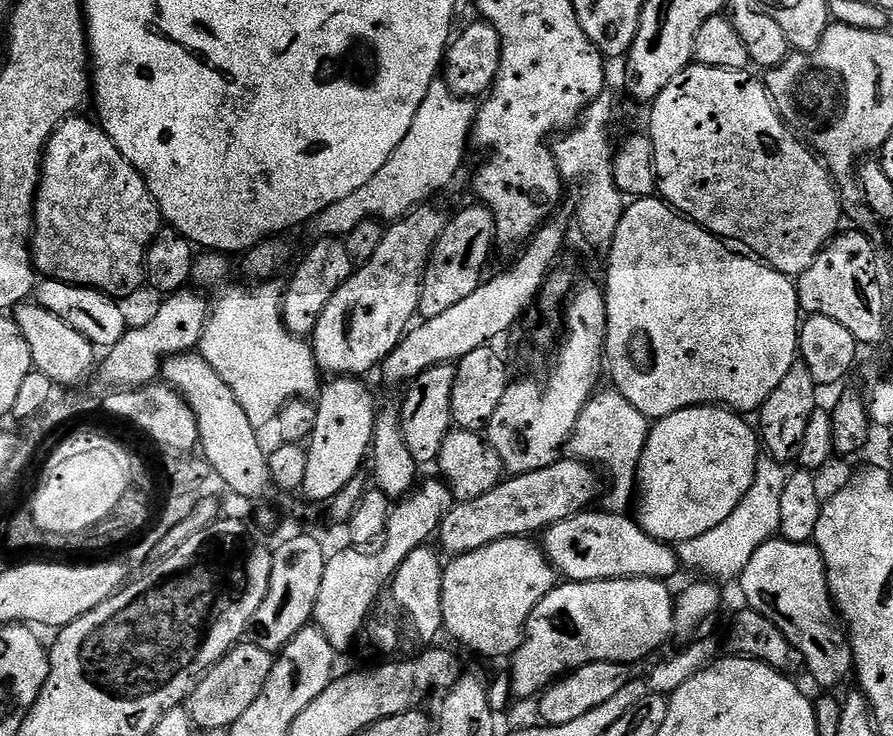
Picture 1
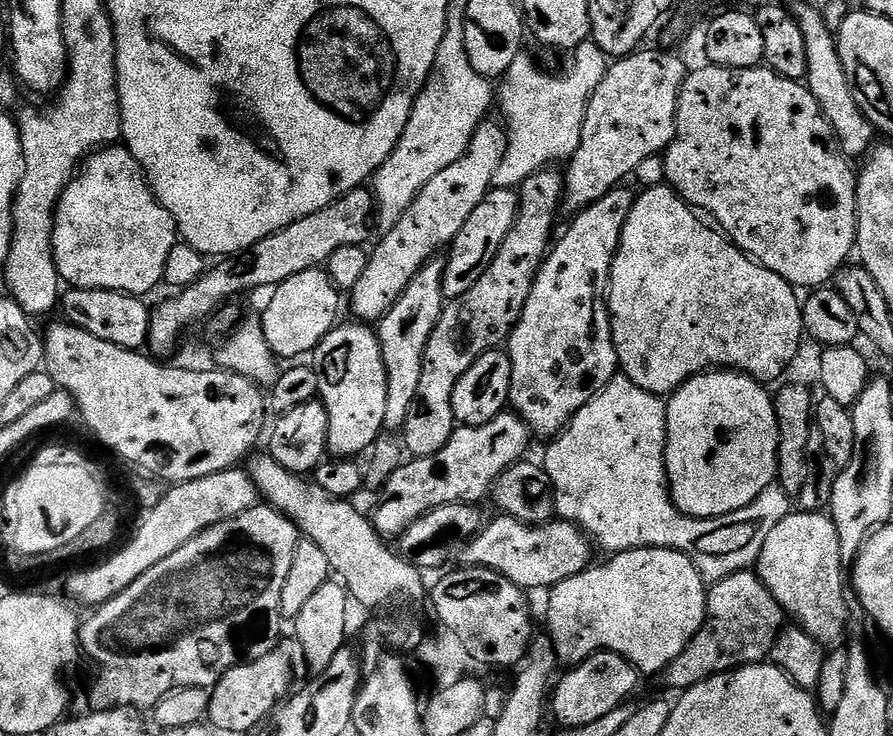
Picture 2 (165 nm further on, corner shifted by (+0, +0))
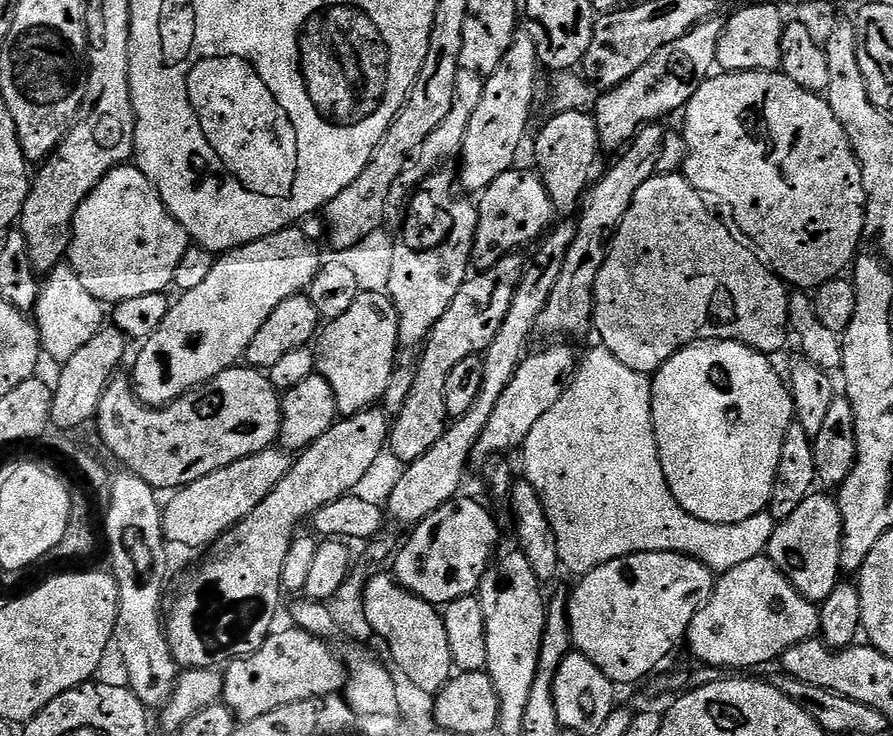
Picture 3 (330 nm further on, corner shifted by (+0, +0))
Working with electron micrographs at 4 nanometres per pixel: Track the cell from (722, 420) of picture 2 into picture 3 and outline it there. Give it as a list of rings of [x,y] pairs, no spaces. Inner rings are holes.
[[[697,340],[678,350],[651,377],[652,381],[652,421],[656,431],[656,441],[662,462],[662,474],[666,474],[666,482],[670,486],[670,494],[678,498],[682,510],[686,510],[694,518],[702,518],[702,522],[711,524],[729,524],[730,522],[746,522],[746,518],[754,518],[754,514],[765,511],[772,497],[774,474],[778,470],[778,458],[782,458],[782,442],[786,438],[786,430],[794,422],[792,414],[792,393],[782,376],[776,373],[769,357],[765,353],[754,350],[750,346],[740,344],[736,340]]]

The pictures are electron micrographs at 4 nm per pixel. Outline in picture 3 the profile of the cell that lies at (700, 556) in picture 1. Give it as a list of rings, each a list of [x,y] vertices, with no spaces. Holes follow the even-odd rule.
[[[595,346],[589,350],[578,364],[578,371],[571,377],[570,383],[565,387],[562,398],[538,418],[538,423],[534,430],[530,430],[528,437],[524,439],[522,453],[524,452],[524,472],[523,475],[538,490],[542,498],[542,506],[546,510],[546,518],[554,530],[554,538],[558,542],[558,558],[565,569],[576,572],[577,577],[586,575],[590,570],[610,562],[614,558],[623,556],[633,556],[635,552],[681,552],[684,556],[692,556],[695,560],[700,560],[706,567],[711,568],[713,573],[723,574],[729,572],[734,566],[739,566],[741,562],[750,562],[750,558],[762,556],[767,553],[768,543],[774,534],[777,521],[772,519],[772,513],[765,510],[754,514],[754,518],[746,518],[746,522],[730,522],[729,524],[711,524],[702,522],[702,518],[694,518],[670,494],[670,486],[666,482],[666,474],[662,474],[662,462],[660,461],[660,451],[656,441],[656,431],[652,421],[652,381],[645,373],[630,370],[623,362],[618,362],[614,354],[603,346]]]

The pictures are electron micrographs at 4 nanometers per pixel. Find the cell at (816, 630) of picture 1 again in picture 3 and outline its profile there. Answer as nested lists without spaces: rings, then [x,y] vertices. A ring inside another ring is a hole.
[[[813,494],[804,499],[802,506],[798,506],[794,514],[777,523],[766,555],[807,600],[819,602],[828,597],[830,590],[834,590],[834,586],[841,579],[841,538],[839,503],[833,497],[831,500],[828,496]]]

